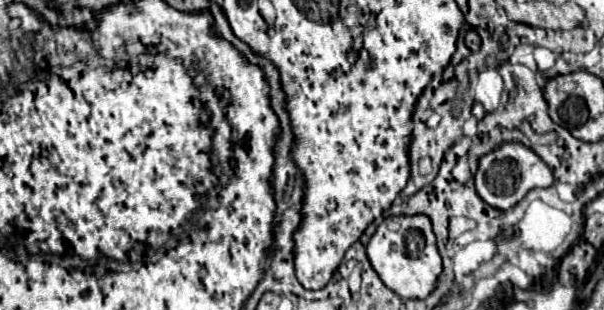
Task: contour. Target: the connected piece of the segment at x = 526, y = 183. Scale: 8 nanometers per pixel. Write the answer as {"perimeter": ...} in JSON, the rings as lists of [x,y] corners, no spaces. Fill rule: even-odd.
{"perimeter":[[[503,142],[493,152],[479,158],[479,166],[475,172],[477,194],[487,204],[501,210],[509,210],[511,206],[515,206],[529,190],[547,188],[551,184],[553,184],[553,174],[549,166],[531,148],[523,146],[521,142]]]}

